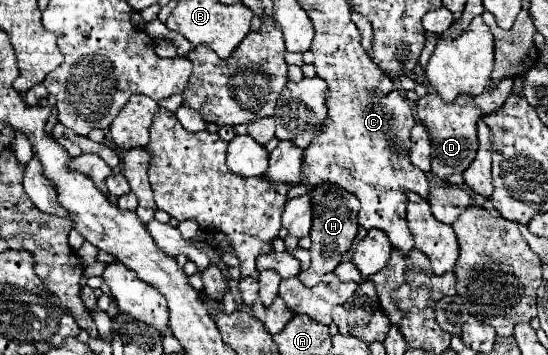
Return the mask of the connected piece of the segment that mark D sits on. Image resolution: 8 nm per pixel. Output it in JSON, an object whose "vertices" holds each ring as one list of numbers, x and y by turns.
{"vertices":[[427,94,417,100,417,116,419,122,425,124,431,138,431,164,433,164,431,172,441,180,445,180,455,172,461,174,463,170,467,170,467,166,473,162,477,154,477,146,479,146,477,122,483,116,481,108,475,106,473,98,459,96,453,104,443,104,439,96]]}

